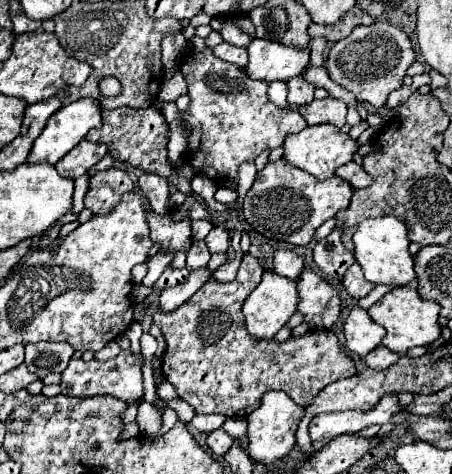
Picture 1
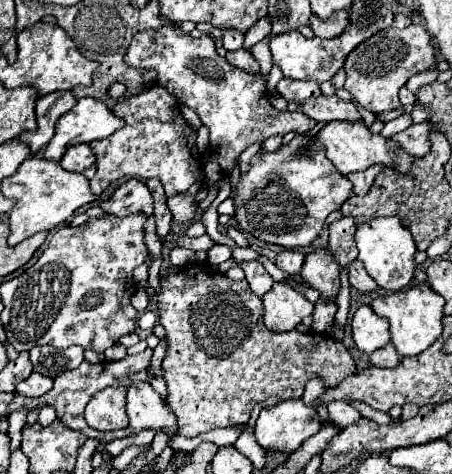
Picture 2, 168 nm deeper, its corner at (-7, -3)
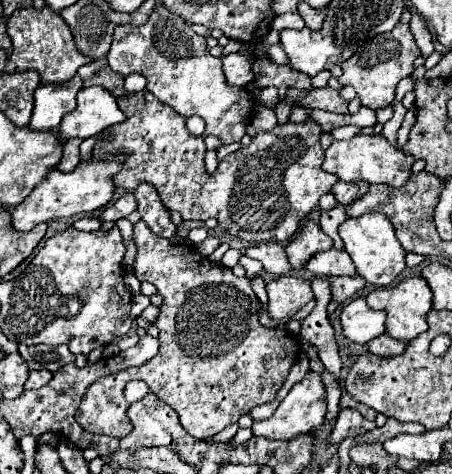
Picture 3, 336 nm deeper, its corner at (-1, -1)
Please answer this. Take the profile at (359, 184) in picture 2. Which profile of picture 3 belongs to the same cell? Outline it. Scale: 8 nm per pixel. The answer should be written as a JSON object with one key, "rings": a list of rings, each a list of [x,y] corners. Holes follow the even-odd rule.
{"rings":[[[339,180],[339,182],[333,186],[331,194],[337,198],[339,204],[351,204],[351,202],[355,202],[359,196],[363,196],[365,192],[363,192],[363,186],[359,186],[359,184],[347,184],[347,182],[341,182],[341,180]]]}

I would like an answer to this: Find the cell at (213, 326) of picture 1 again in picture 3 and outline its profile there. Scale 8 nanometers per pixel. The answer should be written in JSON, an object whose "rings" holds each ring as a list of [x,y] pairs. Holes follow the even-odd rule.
{"rings":[[[143,220],[133,224],[133,242],[137,244],[135,258],[135,276],[141,282],[151,282],[163,296],[161,314],[157,318],[159,328],[159,352],[153,360],[139,368],[127,368],[123,372],[99,378],[93,382],[89,392],[83,396],[83,402],[75,414],[79,426],[93,434],[105,434],[113,438],[125,438],[133,424],[127,414],[123,414],[123,390],[131,380],[147,382],[149,390],[169,404],[181,420],[181,426],[197,440],[211,438],[219,434],[225,426],[239,420],[241,414],[247,414],[251,408],[271,402],[279,388],[283,386],[291,366],[301,354],[299,340],[285,330],[269,330],[259,324],[259,298],[251,290],[247,278],[237,278],[231,268],[223,264],[213,264],[207,256],[201,256],[193,246],[173,244],[161,236],[155,236]]]}

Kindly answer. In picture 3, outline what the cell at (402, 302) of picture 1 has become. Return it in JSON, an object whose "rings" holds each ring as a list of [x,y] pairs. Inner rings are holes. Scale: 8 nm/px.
{"rings":[[[405,278],[395,286],[387,286],[387,288],[375,288],[367,294],[367,304],[369,308],[383,308],[387,312],[387,334],[397,338],[397,340],[413,340],[417,338],[421,332],[427,330],[427,322],[425,322],[425,314],[431,310],[431,290],[427,286],[427,282],[423,278]]]}

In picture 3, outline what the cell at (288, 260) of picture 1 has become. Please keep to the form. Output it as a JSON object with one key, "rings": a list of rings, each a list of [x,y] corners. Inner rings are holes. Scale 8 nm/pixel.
{"rings":[[[265,242],[265,244],[249,246],[245,250],[245,256],[253,258],[253,260],[259,260],[263,264],[263,268],[271,274],[283,276],[283,274],[291,272],[291,264],[285,256],[285,248],[279,242]]]}

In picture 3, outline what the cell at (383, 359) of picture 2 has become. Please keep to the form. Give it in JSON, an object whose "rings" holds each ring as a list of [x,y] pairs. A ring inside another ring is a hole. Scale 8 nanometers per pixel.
{"rings":[[[381,334],[381,336],[373,338],[367,346],[369,346],[369,352],[373,352],[377,356],[397,356],[405,350],[407,342],[397,342],[395,338],[389,338],[389,334]]]}

